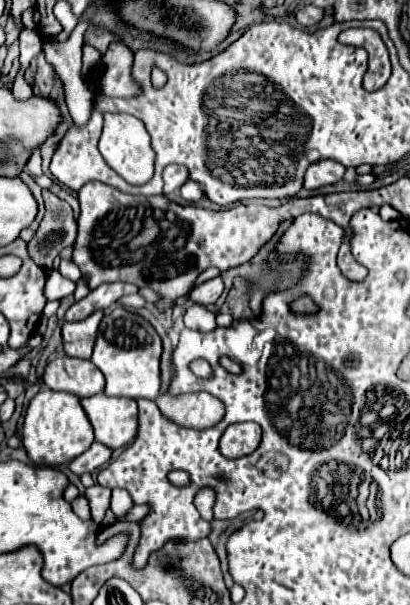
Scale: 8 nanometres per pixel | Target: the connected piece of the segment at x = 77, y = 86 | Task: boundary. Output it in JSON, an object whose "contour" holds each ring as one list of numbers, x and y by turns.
{"contour":[[85,16,85,18,77,24,77,28,71,32,71,36,69,36,67,42,47,42,47,44,43,46,43,56,45,56,47,62,55,68,55,72,59,74,59,78,61,78,61,82,63,82,65,102,70,116,77,126,84,126,86,122,88,122,95,92,93,84,82,74,83,36,85,36,89,24,89,18]]}

